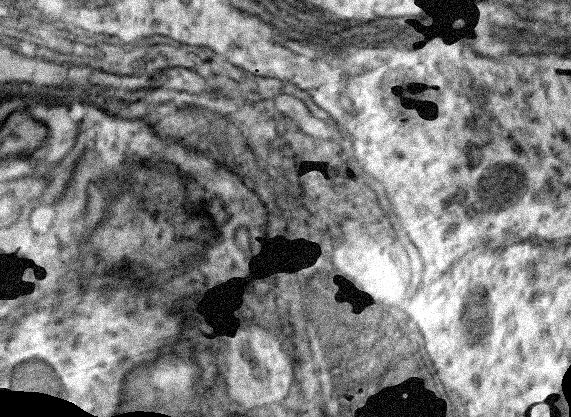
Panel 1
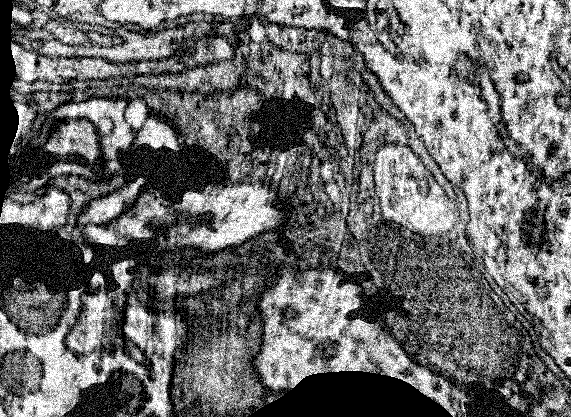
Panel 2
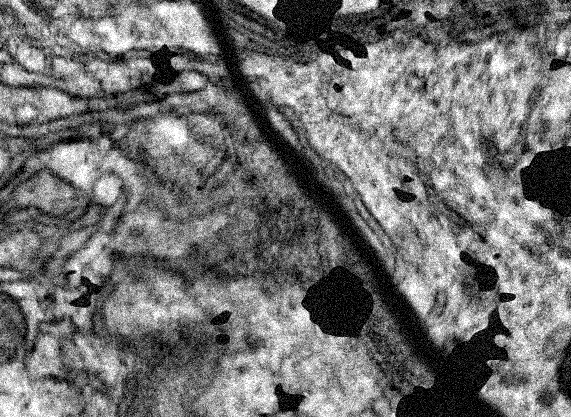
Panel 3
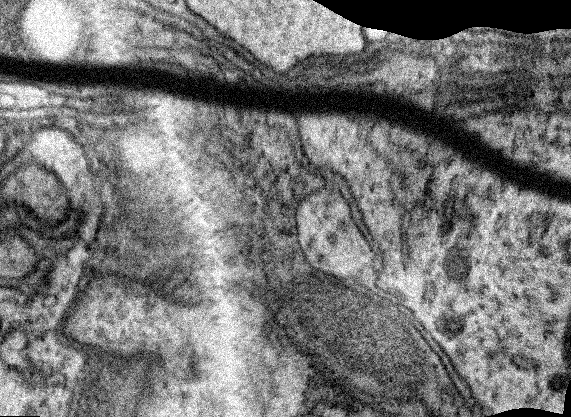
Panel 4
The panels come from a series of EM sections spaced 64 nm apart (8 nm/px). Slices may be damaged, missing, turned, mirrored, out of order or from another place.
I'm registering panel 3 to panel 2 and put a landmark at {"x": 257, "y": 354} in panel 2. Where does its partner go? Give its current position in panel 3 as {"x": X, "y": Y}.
{"x": 223, "y": 385}

